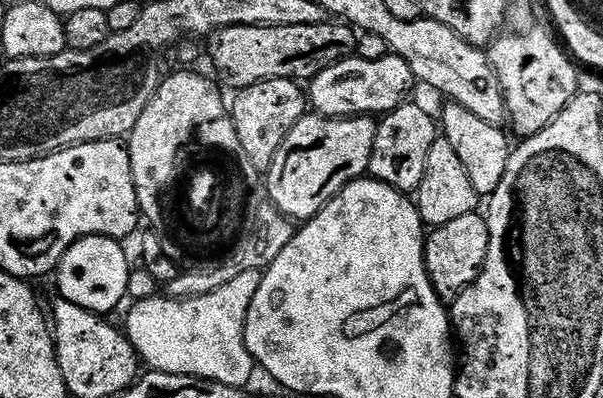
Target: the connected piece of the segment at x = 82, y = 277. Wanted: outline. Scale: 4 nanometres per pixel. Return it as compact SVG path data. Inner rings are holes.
M89 234L76 239L64 252L56 267L57 274L57 293L61 297L85 310L107 312L115 309L125 296L132 267L124 260L119 239L109 238L106 234Z

